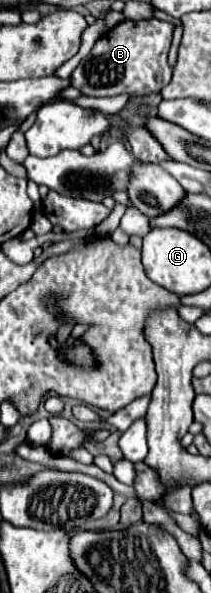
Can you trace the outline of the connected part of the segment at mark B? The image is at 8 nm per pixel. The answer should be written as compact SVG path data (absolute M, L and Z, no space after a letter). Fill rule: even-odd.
M160 19L146 21L122 21L104 33L90 55L80 61L74 69L72 85L78 87L88 97L104 97L118 93L132 93L134 97L144 97L162 91L172 77L168 65L168 51L172 45L174 25Z

